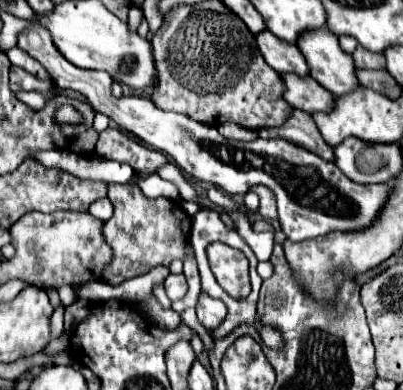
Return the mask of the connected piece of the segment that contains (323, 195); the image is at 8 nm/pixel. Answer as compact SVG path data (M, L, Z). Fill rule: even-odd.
M29 25L21 31L17 47L37 59L53 83L61 89L75 89L89 105L107 117L111 117L121 129L133 133L143 143L157 151L171 155L183 171L199 181L221 187L227 195L245 195L253 185L267 185L277 199L279 223L285 237L293 243L327 235L331 231L363 229L373 223L383 203L387 201L387 185L361 185L347 179L335 163L325 163L319 155L309 153L285 139L255 139L255 141L231 141L223 139L215 127L197 123L179 113L165 113L147 97L113 97L111 77L105 71L87 71L69 63L51 41L49 31L41 25ZM285 175L285 179L281 179Z

